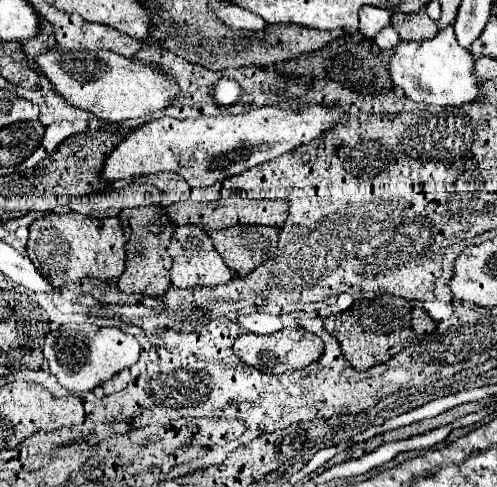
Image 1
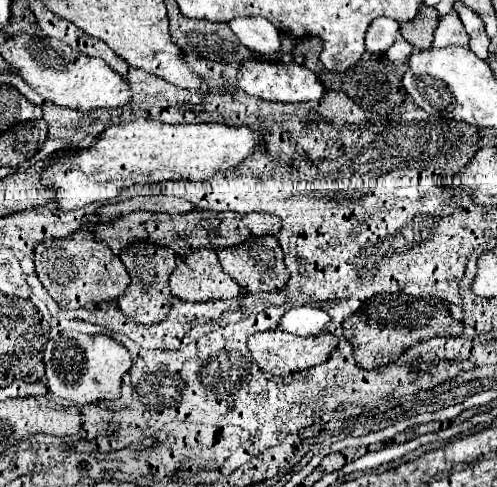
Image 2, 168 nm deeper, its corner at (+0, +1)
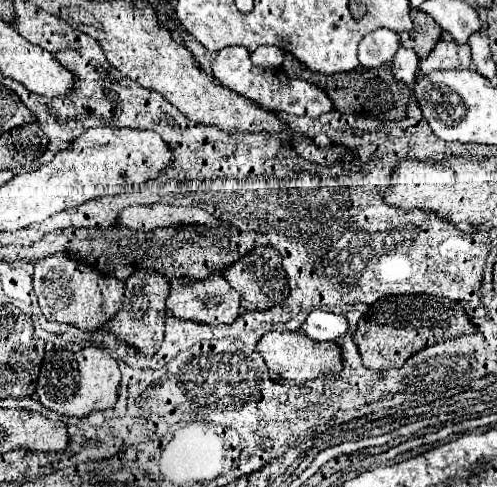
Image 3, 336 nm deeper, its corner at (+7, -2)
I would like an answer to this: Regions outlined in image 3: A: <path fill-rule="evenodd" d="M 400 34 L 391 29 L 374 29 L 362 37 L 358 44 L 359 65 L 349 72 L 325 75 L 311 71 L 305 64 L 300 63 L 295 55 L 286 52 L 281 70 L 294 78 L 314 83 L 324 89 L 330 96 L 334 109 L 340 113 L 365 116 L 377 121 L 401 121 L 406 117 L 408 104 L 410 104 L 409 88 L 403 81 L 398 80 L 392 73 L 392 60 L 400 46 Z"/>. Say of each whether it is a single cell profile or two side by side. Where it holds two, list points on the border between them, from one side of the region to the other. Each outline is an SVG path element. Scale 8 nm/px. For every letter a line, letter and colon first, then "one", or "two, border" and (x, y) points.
A: two, border (390, 63), (388, 61), (378, 67), (364, 67), (359, 64)

